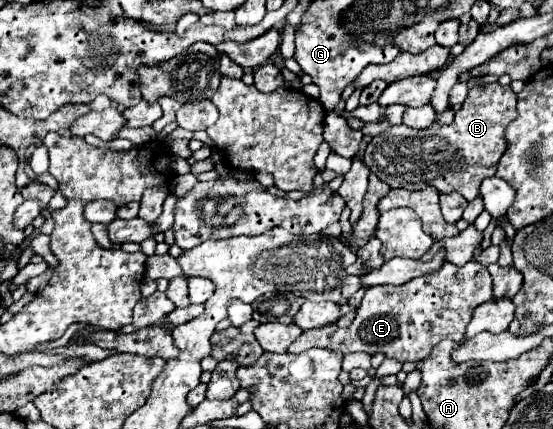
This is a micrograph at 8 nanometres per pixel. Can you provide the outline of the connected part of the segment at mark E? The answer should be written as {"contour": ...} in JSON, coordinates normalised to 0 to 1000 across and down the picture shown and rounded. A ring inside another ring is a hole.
{"contour":[[[857,606],[835,625],[807,611],[796,620],[796,629],[749,648],[738,662],[665,671],[651,718],[644,723],[644,741],[629,765],[611,765],[608,755],[600,755],[553,769],[535,788],[521,821],[546,825],[561,811],[597,811],[615,816],[618,825],[694,825],[698,834],[716,834],[727,848],[759,844],[781,821],[781,811],[796,793],[839,793],[843,760],[857,732],[857,718],[886,695],[890,648],[879,620]]]}

